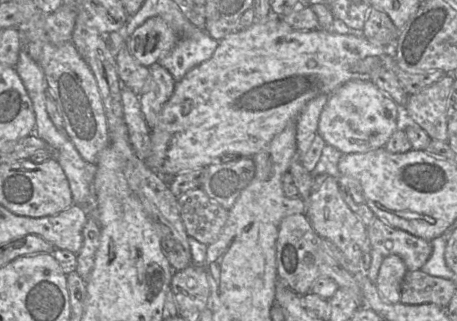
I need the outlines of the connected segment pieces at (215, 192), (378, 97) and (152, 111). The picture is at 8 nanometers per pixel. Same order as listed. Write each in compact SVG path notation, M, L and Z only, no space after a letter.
M237 157L231 161L205 167L200 189L223 208L229 210L254 175L255 165L252 158Z
M351 80L329 95L317 134L342 154L365 153L385 147L395 130L402 126L402 109L371 81Z
M159 63L152 64L148 69L150 90L141 94L139 98L144 120L149 129L152 129L156 125L164 105L171 98L176 82L169 71Z

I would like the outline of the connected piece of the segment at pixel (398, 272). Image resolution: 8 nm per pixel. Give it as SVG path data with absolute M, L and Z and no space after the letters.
M398 255L384 258L376 279L377 290L383 300L388 303L399 303L401 287L408 269Z

